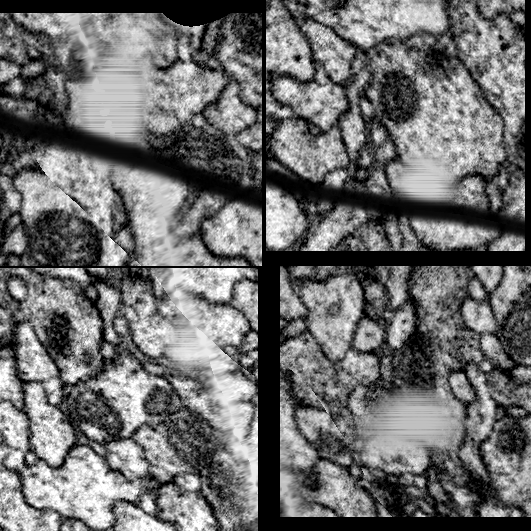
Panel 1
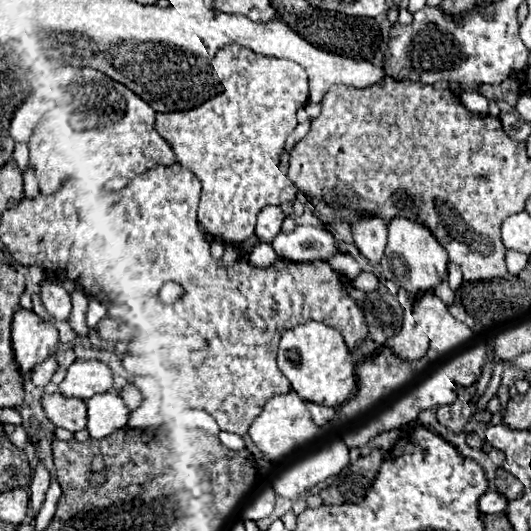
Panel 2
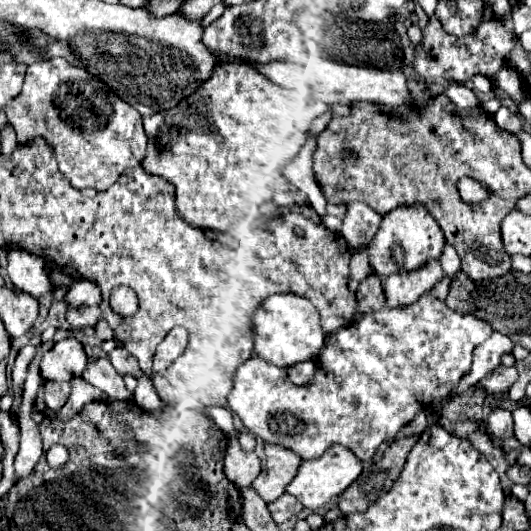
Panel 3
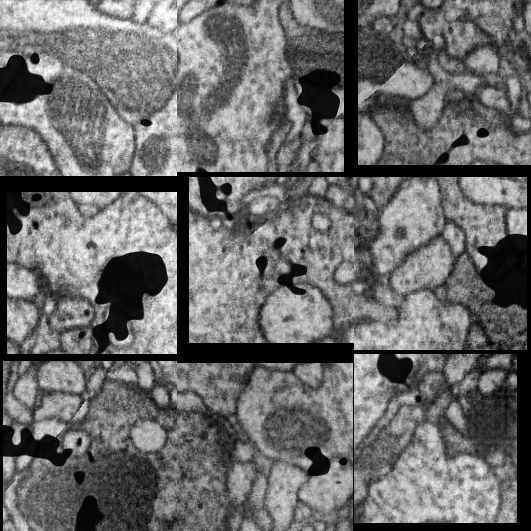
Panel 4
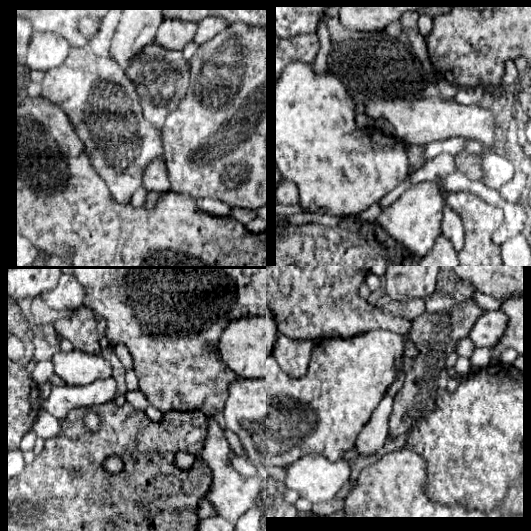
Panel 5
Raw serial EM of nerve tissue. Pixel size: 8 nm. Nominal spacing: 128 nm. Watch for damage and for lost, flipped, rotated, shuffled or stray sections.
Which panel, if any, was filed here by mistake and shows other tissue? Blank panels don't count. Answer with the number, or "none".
1

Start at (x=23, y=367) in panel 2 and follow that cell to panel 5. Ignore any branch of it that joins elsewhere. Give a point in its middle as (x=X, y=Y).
(x=28, y=279)

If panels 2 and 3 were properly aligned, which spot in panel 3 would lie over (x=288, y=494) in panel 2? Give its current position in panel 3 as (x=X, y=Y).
(x=304, y=503)

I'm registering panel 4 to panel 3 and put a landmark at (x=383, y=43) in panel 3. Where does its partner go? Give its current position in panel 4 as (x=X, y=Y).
(x=373, y=52)

